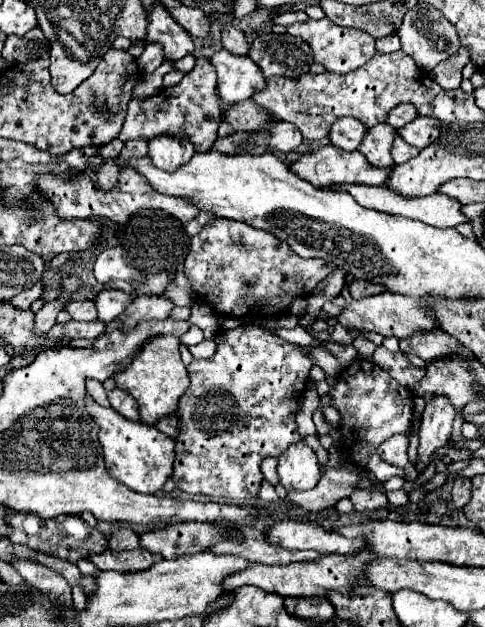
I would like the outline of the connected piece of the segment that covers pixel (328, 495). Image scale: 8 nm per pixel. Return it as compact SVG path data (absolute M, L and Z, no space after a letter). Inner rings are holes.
M327 468L315 488L307 492L287 492L283 502L287 506L297 506L305 512L321 512L333 508L339 500L349 498L353 494L357 478L359 476L355 472L349 472L347 468Z

